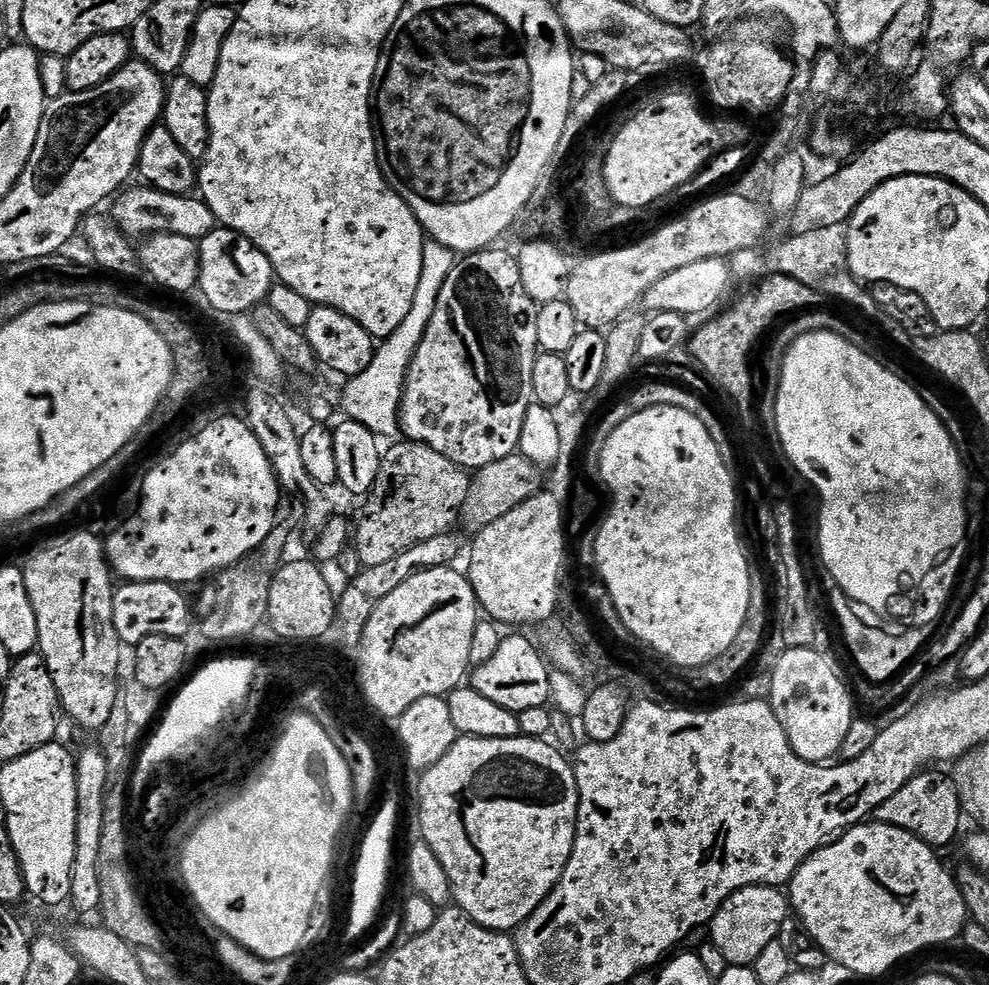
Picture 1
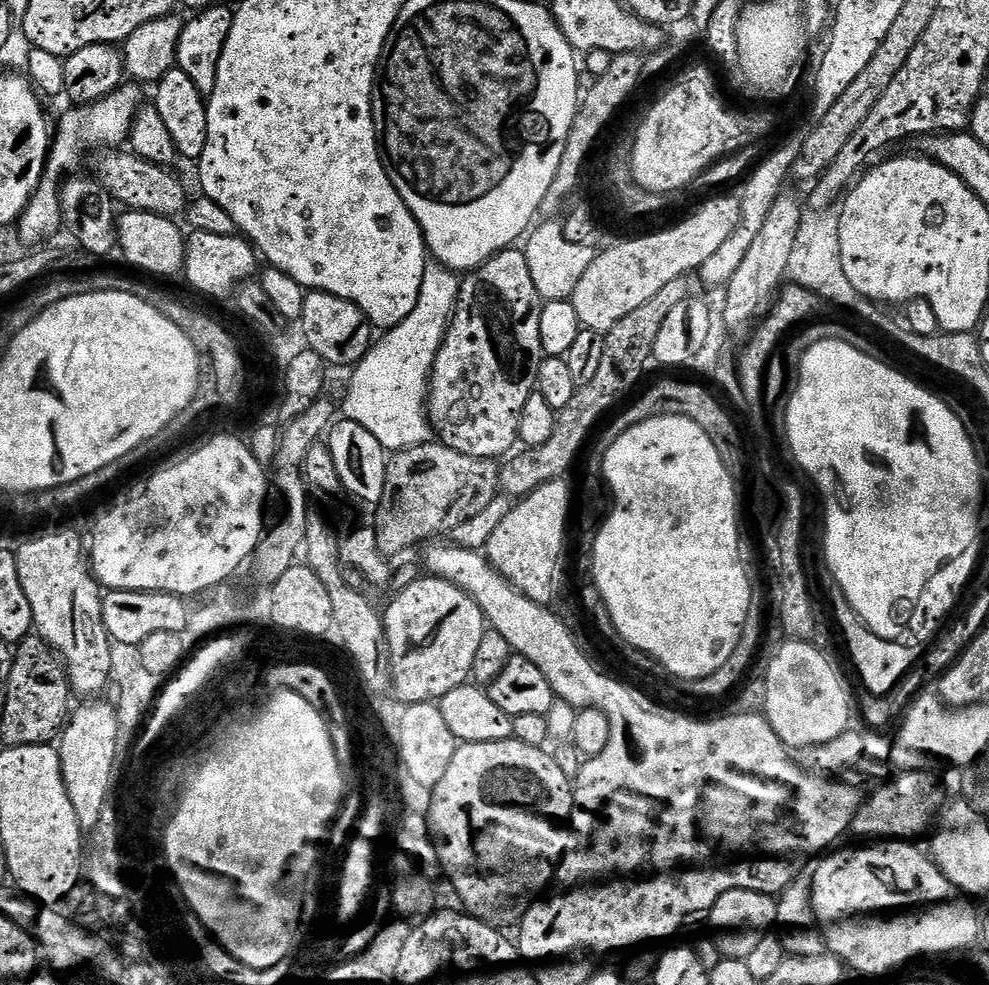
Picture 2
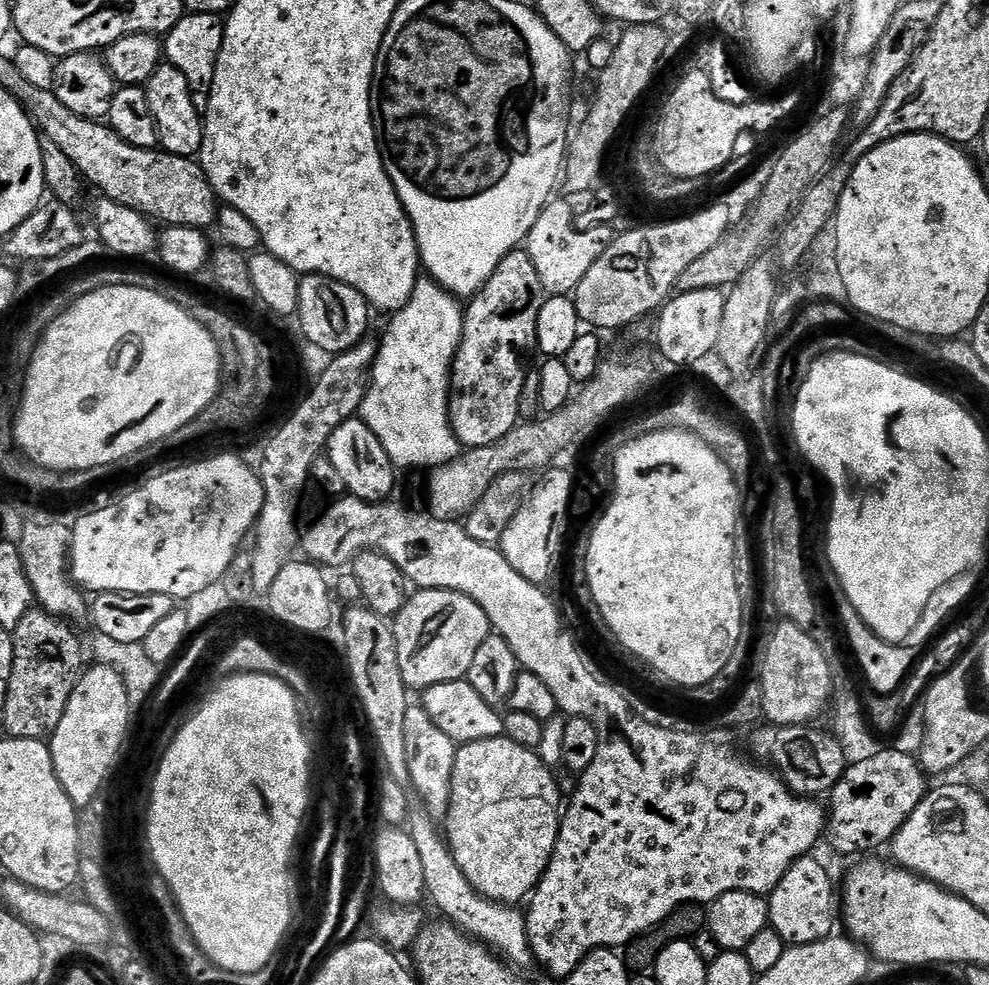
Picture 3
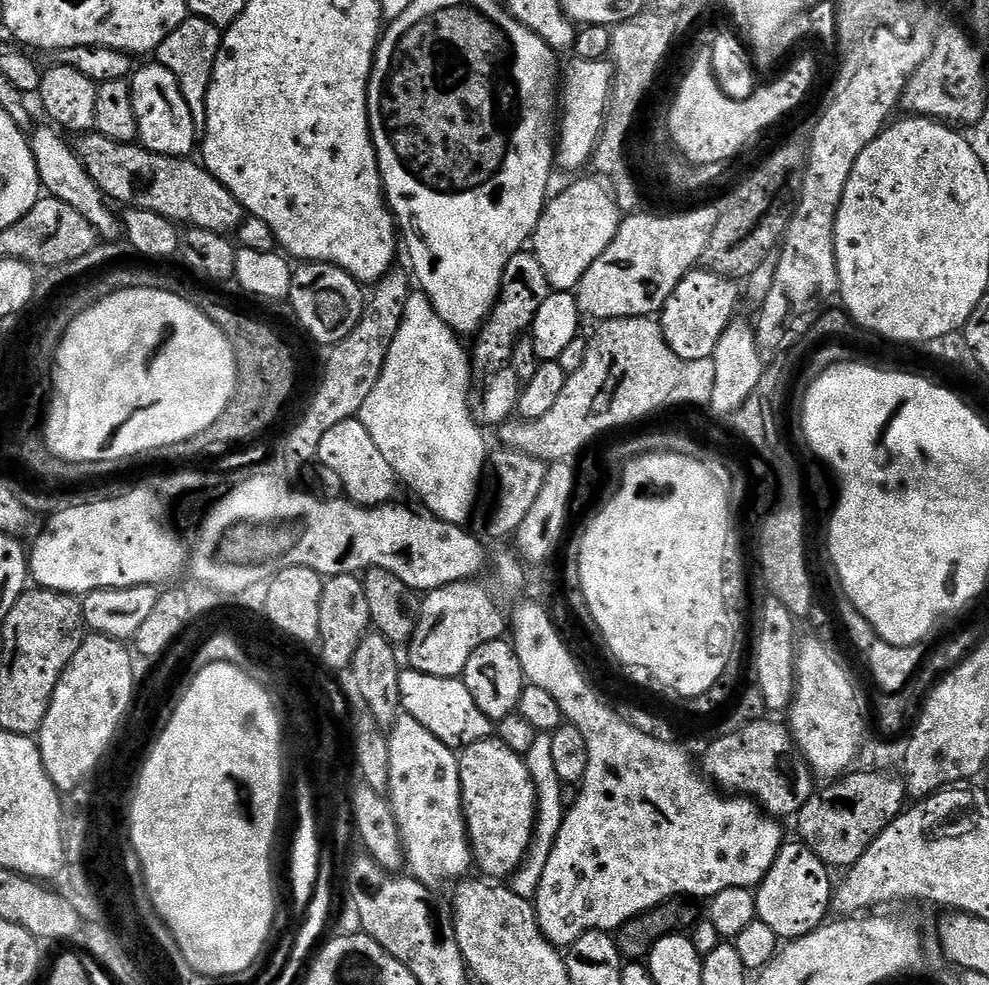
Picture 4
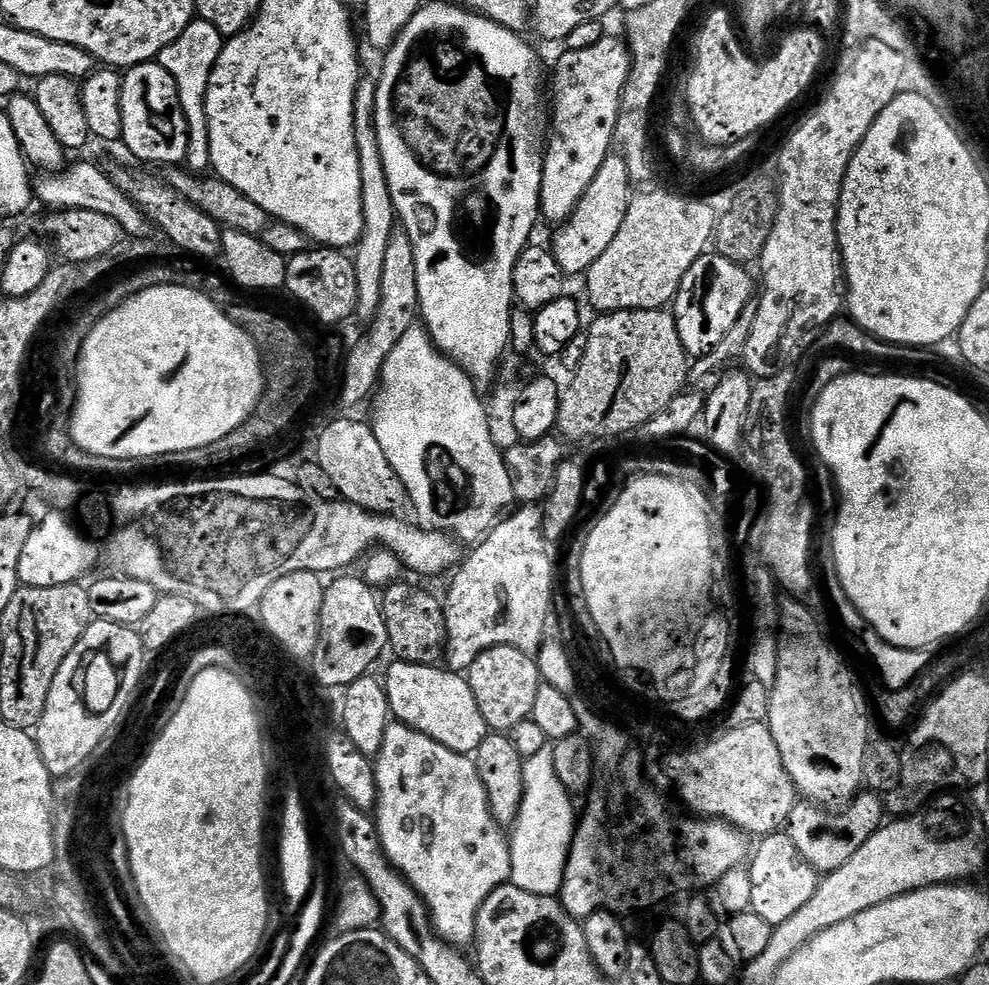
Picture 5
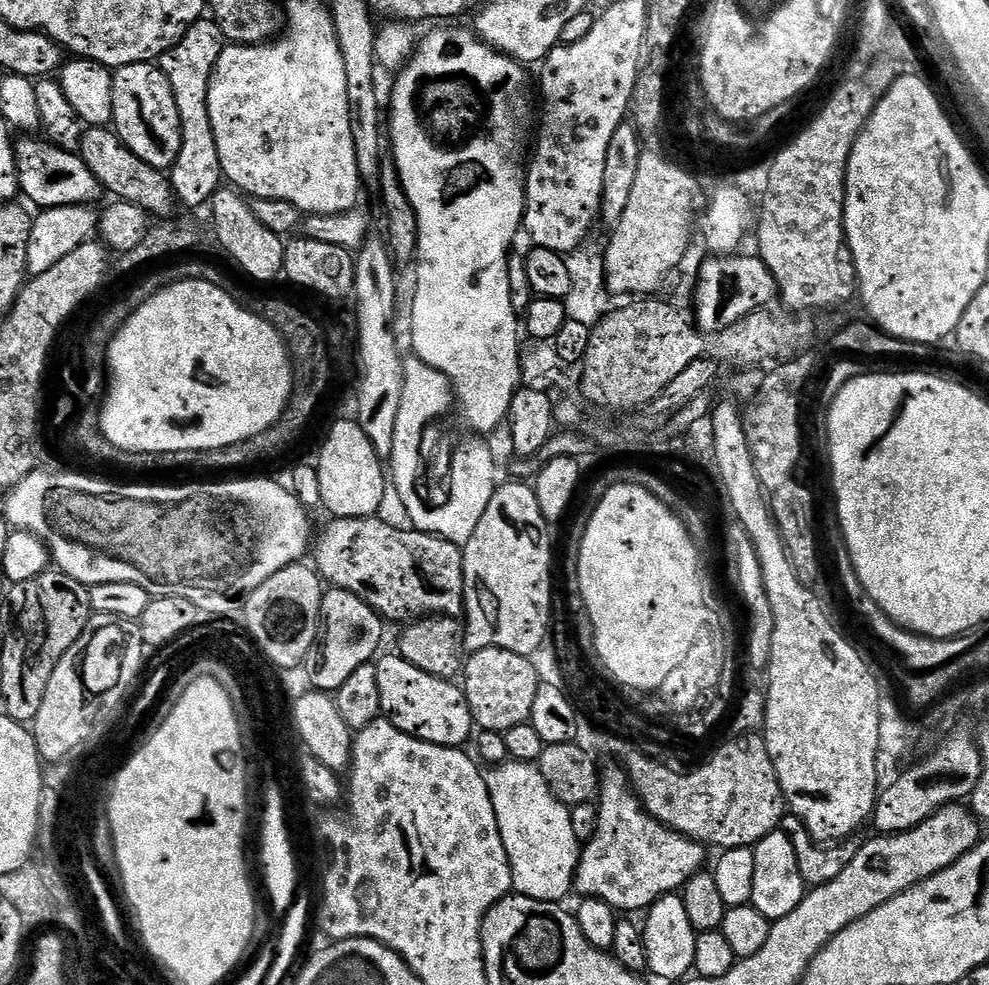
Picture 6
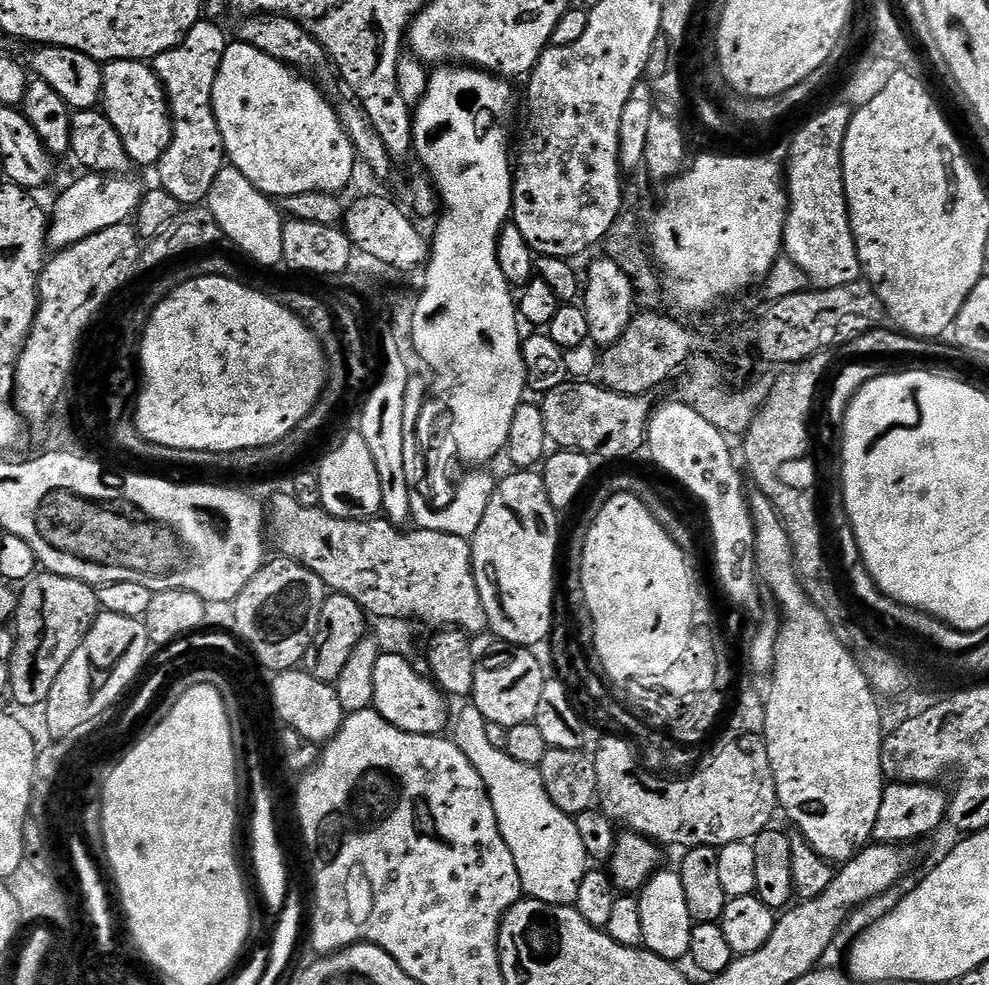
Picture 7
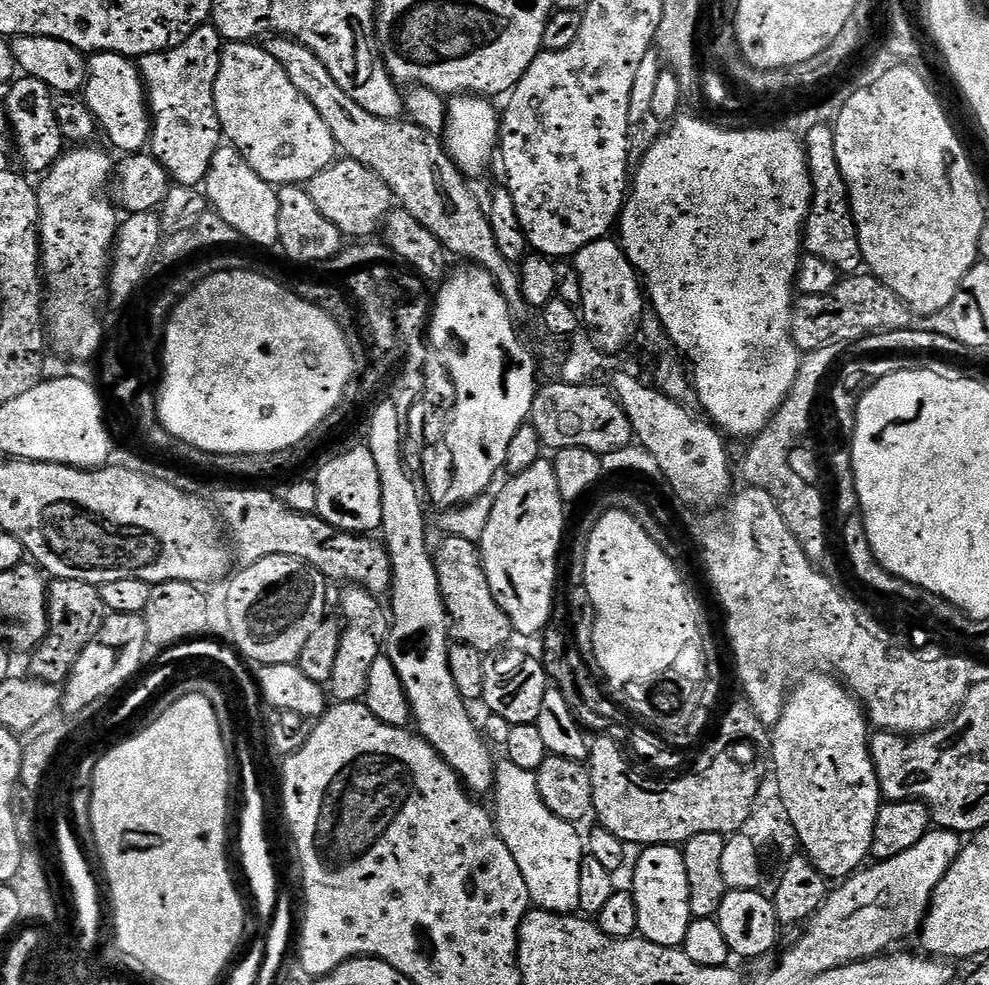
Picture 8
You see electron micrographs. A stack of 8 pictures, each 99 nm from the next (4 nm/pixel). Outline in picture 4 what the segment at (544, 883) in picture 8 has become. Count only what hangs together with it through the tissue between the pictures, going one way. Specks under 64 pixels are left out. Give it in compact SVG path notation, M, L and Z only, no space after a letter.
M537 735L534 746L530 746L526 757L528 769L536 787L536 830L532 833L532 841L528 847L528 853L524 855L524 863L510 877L510 887L514 894L518 894L527 900L532 900L535 897L538 886L542 882L542 870L546 870L546 862L550 862L552 847L556 841L558 830L564 821L566 811L561 799L560 779L558 773L554 770L554 758L550 754L551 745L551 735Z

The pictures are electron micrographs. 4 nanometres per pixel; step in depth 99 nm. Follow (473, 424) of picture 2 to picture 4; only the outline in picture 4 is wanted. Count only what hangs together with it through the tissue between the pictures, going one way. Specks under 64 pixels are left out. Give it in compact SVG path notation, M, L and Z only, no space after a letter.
M532 250L516 252L502 274L496 305L475 337L476 349L473 347L470 352L472 384L468 387L468 408L477 424L503 425L513 419L520 403L522 385L512 368L512 355L516 349L516 341L531 329L534 314L538 314L542 302L546 302L549 291L546 274L539 265L536 253Z

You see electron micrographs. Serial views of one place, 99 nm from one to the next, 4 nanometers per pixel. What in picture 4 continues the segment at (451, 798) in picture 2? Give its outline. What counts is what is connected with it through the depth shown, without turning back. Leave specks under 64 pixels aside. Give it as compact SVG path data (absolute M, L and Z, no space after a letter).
M489 738L474 742L470 747L459 753L460 761L460 785L462 786L462 798L464 799L464 820L468 824L468 843L472 846L472 859L475 867L481 868L483 875L488 878L508 878L524 863L524 855L528 853L528 847L532 841L532 833L536 830L536 787L532 781L532 775L528 769L528 761L525 757L514 754L501 740Z

